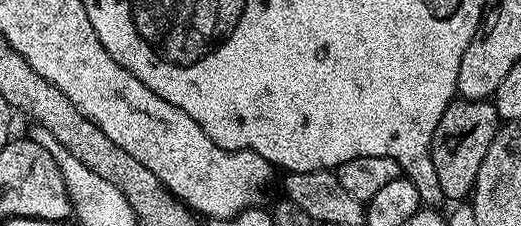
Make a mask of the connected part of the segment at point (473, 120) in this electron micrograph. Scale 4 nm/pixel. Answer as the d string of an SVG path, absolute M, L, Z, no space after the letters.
M458 96L444 108L444 116L440 116L440 124L436 124L430 145L430 165L440 180L443 199L466 200L471 197L480 164L484 164L484 156L498 134L499 125L493 101L484 98L472 100Z

